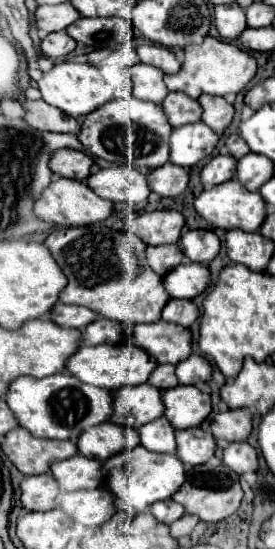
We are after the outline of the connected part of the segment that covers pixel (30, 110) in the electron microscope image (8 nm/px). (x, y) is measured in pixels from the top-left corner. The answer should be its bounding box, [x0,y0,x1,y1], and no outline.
[22,101,80,133]

